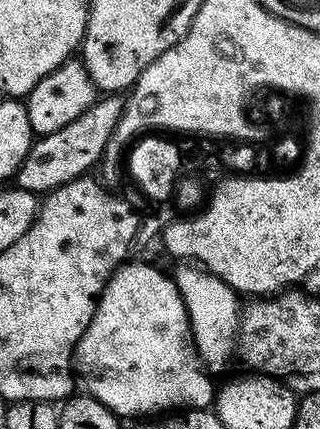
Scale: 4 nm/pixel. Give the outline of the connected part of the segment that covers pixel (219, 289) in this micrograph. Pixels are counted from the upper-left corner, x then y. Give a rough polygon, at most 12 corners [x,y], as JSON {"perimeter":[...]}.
{"perimeter":[[197,264],[178,285],[199,349],[212,361],[240,342],[236,291]]}

